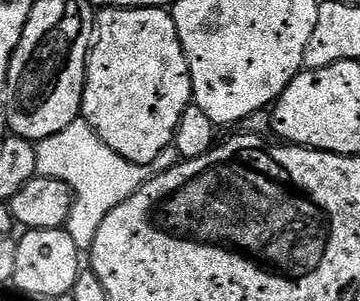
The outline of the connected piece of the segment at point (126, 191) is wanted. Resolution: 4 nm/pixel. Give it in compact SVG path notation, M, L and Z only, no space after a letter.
M83 119L72 121L63 131L51 135L47 139L36 142L37 171L42 177L59 179L67 183L73 192L73 207L65 230L70 233L72 242L81 251L88 249L95 243L95 235L99 232L99 225L119 203L131 199L139 187L143 187L158 173L165 173L175 167L181 160L176 147L164 149L150 165L136 165L123 155L115 155L99 135Z

